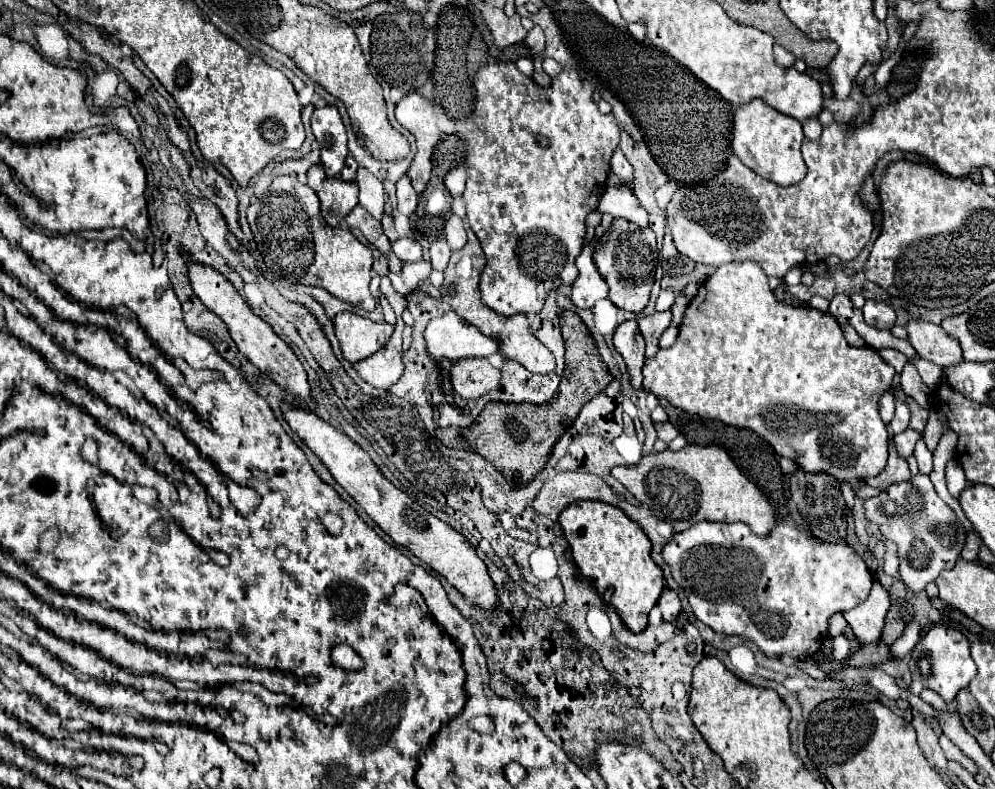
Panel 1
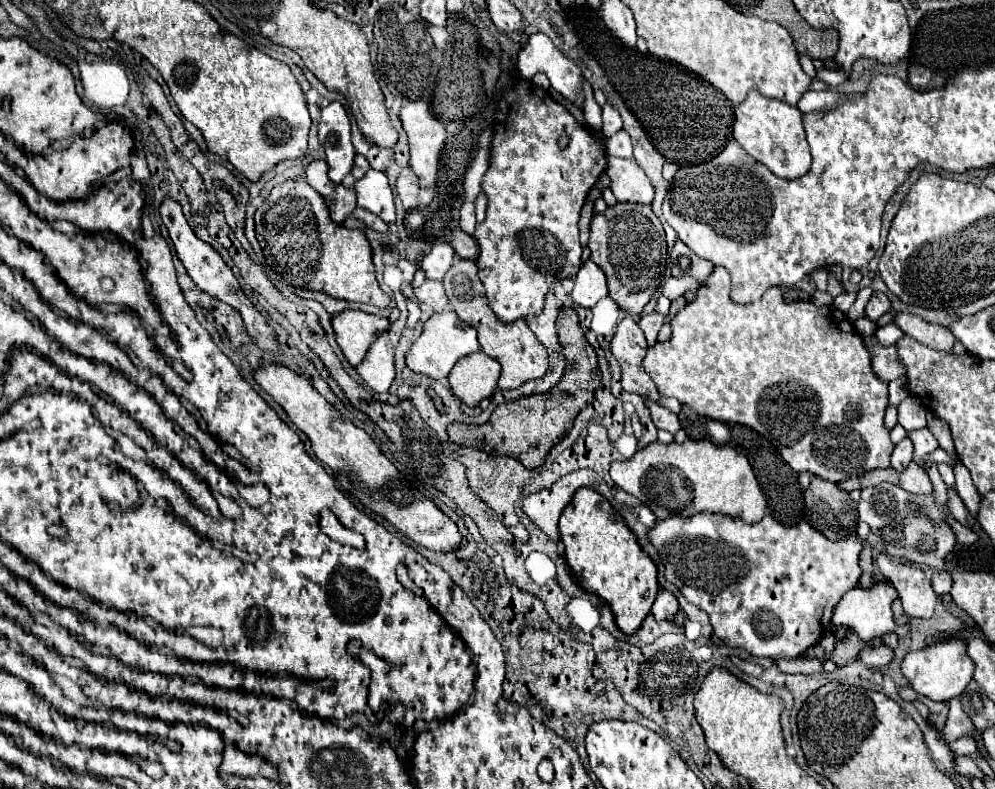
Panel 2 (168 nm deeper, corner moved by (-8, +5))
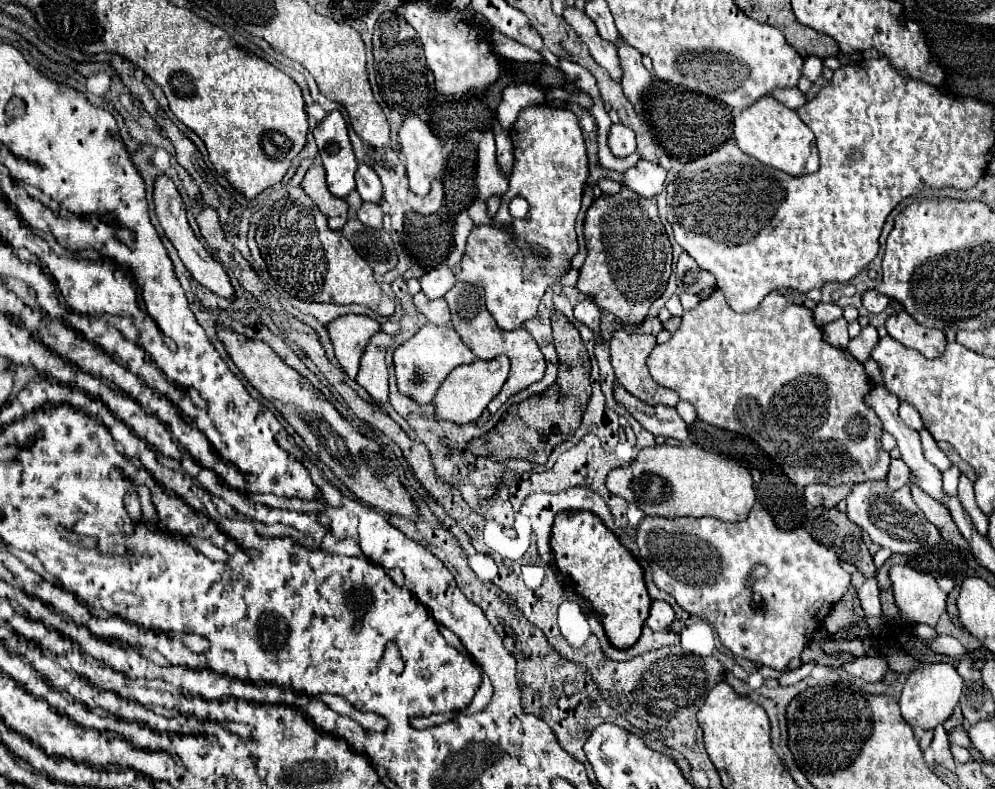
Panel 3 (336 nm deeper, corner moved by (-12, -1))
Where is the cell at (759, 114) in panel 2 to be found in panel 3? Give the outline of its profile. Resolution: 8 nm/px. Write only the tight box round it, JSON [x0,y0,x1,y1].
[734,96,820,176]

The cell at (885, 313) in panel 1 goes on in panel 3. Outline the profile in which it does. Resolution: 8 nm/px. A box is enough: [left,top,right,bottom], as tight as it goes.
[862,288,888,314]

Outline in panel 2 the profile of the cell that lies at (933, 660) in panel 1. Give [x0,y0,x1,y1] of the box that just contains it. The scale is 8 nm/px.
[902,638,976,700]

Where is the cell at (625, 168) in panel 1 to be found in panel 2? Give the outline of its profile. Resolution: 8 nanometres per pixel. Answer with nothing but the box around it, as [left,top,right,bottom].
[606,130,634,160]

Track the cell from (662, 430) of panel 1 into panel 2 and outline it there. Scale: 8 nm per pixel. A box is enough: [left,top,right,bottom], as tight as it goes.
[646,400,680,434]

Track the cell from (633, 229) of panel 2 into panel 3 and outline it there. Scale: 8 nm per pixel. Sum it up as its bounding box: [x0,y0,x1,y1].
[576,186,672,326]

